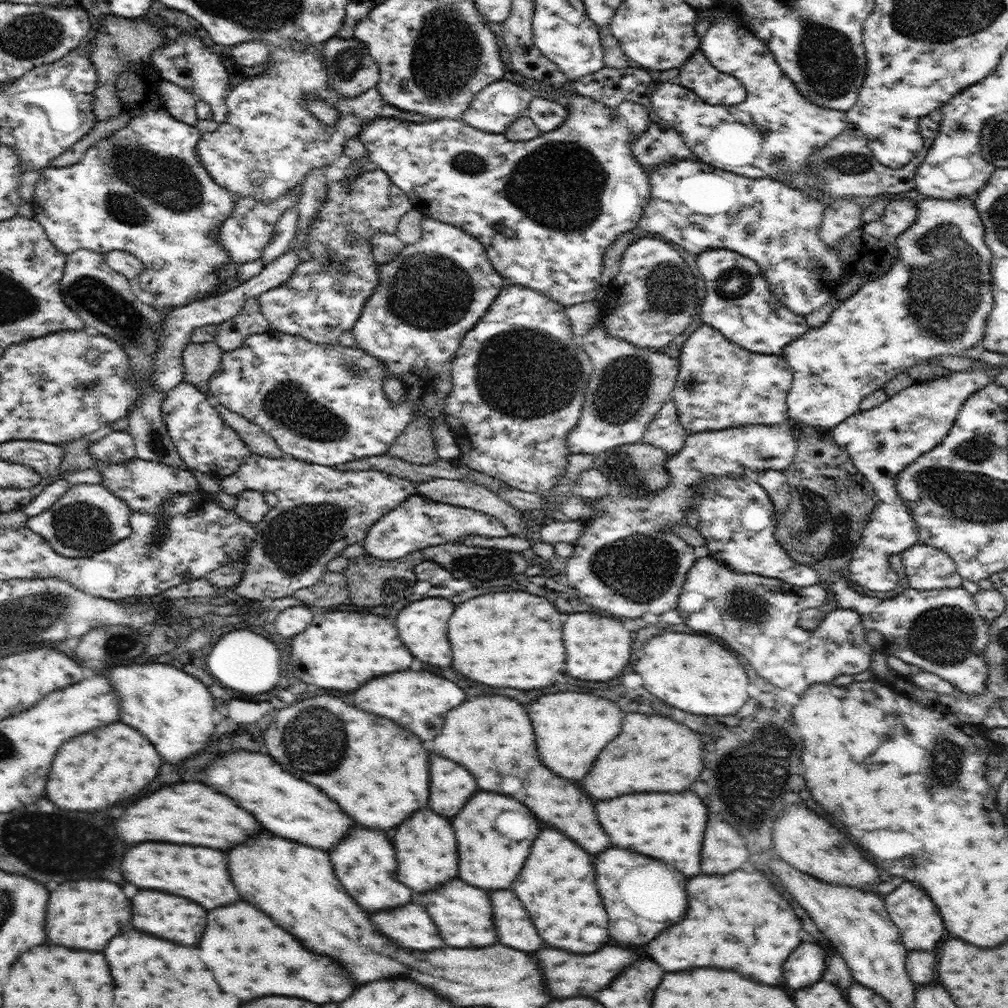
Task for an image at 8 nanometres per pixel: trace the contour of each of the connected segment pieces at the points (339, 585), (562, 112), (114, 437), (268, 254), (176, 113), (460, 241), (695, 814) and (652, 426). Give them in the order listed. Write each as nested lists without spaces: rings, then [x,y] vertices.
[[[328,570],[314,586],[295,590],[292,595],[308,606],[312,604],[312,606],[322,606],[322,608],[338,606],[350,597],[344,573]]]
[[[536,95],[528,105],[526,115],[542,133],[556,130],[568,118],[567,108],[554,99]]]
[[[114,430],[109,435],[92,441],[89,451],[96,462],[120,464],[137,457],[133,438],[127,430]]]
[[[296,206],[289,208],[273,227],[272,240],[266,244],[264,254],[260,260],[264,265],[272,263],[276,258],[282,256],[291,247],[292,240],[296,237],[297,225],[300,220],[300,213]]]
[[[174,83],[156,84],[158,93],[163,97],[165,109],[176,120],[185,122],[186,124],[196,126],[199,118],[195,109],[195,102],[197,101],[192,93],[186,89],[181,90],[179,86]]]
[[[423,216],[422,238],[415,244],[405,246],[399,257],[380,265],[376,289],[365,302],[351,331],[358,348],[382,362],[389,375],[401,378],[407,398],[413,402],[416,417],[428,417],[437,442],[437,456],[451,460],[460,456],[456,433],[444,418],[443,408],[452,388],[451,368],[464,335],[487,313],[492,302],[498,298],[506,281],[492,267],[484,246],[468,232],[459,227]]]
[[[694,792],[626,794],[608,802],[596,802],[596,812],[614,846],[674,864],[680,872],[684,872],[684,876],[696,876],[700,872],[700,850],[708,808]]]
[[[665,402],[645,429],[641,442],[664,449],[669,456],[680,452],[690,432],[679,421],[676,403]]]

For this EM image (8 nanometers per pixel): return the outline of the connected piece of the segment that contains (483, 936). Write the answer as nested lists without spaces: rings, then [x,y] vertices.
[[[452,878],[440,890],[432,890],[430,894],[420,894],[418,900],[428,910],[430,918],[436,922],[442,940],[448,946],[456,948],[468,948],[468,946],[490,946],[498,942],[494,924],[492,924],[492,908],[490,908],[490,896],[486,890],[480,890],[476,886],[470,886],[462,882],[460,878]]]

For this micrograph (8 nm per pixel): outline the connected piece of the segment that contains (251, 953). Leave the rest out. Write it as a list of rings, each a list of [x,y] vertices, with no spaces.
[[[248,902],[228,904],[208,912],[208,926],[200,938],[200,958],[214,970],[224,992],[236,994],[242,1002],[262,996],[296,996],[310,1002],[342,1002],[354,992],[352,986],[322,990],[322,978],[332,958],[312,954],[292,934],[276,926],[272,918]]]

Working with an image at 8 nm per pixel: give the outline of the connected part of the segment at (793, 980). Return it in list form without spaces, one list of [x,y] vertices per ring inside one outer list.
[[[800,944],[784,962],[784,980],[790,988],[798,990],[802,986],[816,984],[824,970],[826,970],[826,958],[823,948],[818,944]]]

